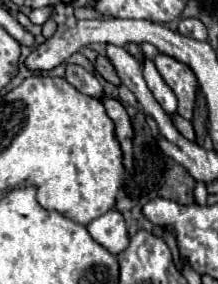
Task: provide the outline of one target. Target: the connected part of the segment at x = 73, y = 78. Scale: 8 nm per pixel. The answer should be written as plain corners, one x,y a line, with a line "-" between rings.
67,63
65,67
65,79
83,95
89,95
89,97
95,97
95,99
103,99
105,97
105,91
101,87
101,83
97,81
97,77
89,71
85,71
81,65
71,65

